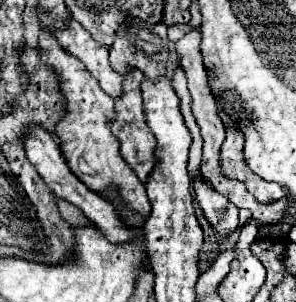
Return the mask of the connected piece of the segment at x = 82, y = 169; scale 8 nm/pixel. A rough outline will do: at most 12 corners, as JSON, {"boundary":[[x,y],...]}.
{"boundary":[[39,28],[39,60],[67,100],[55,124],[73,174],[93,192],[121,186],[149,214],[146,187],[111,134],[113,98]]}

